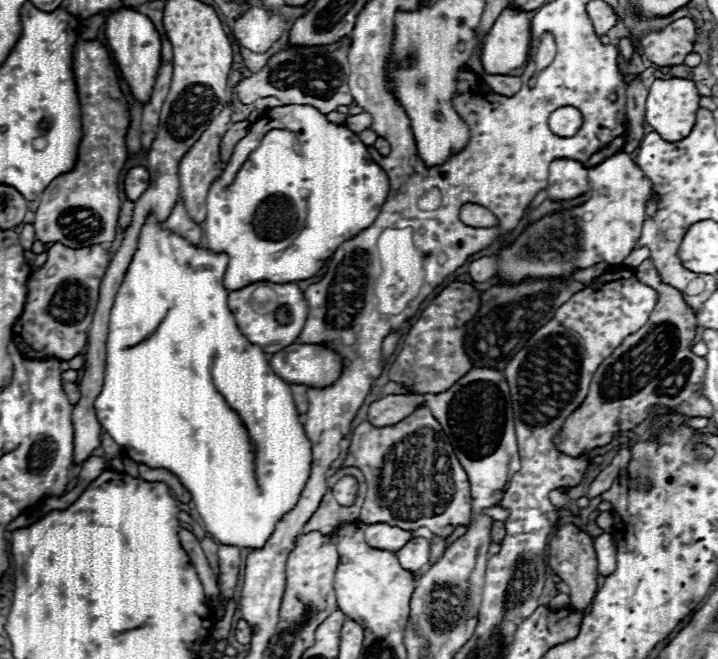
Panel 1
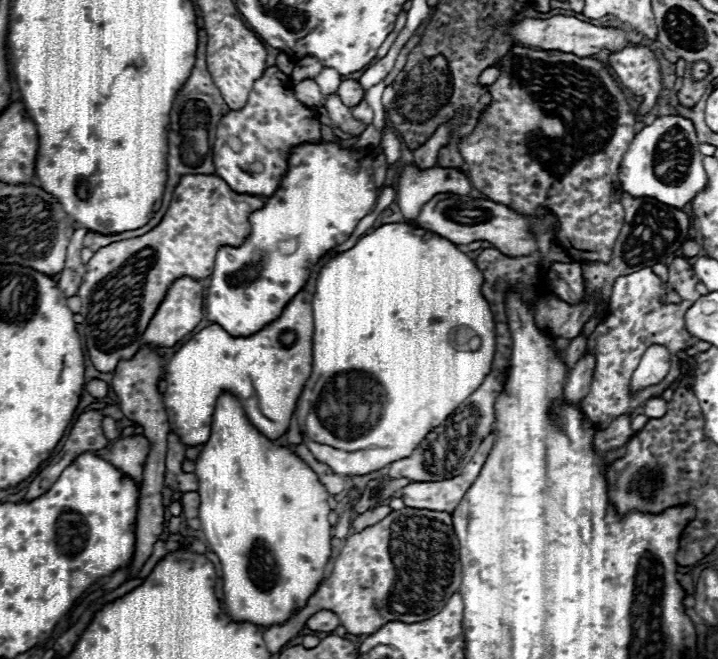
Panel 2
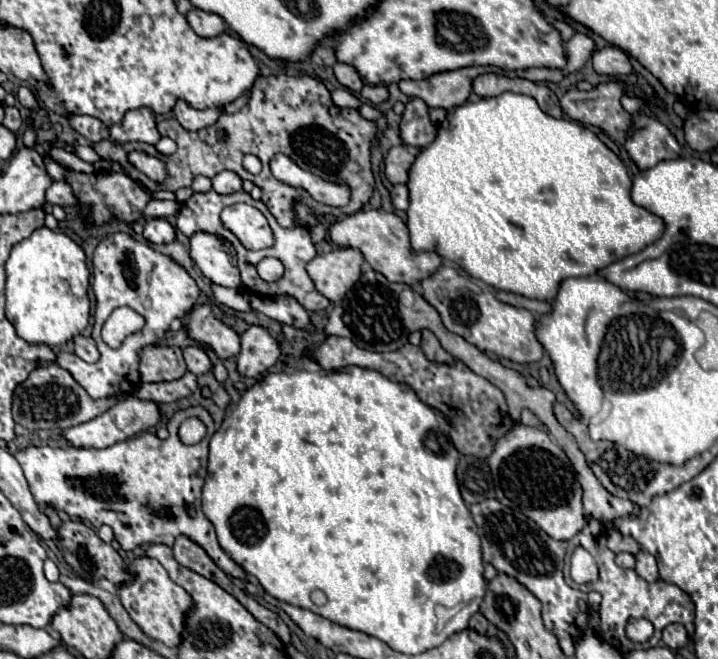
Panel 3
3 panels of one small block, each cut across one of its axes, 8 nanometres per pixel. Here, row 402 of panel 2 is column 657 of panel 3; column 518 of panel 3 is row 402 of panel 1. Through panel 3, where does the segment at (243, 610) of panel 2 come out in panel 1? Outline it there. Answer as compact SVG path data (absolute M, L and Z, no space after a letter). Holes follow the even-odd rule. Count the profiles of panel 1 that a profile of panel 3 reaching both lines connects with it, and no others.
M152 216L146 220L138 240L138 254L128 268L128 276L124 276L110 312L104 388L94 400L94 408L102 428L130 460L150 468L166 468L178 476L192 494L192 502L212 538L238 548L254 548L252 544L264 546L276 522L296 506L312 470L312 444L300 424L290 384L270 370L268 356L262 350L244 350L256 346L242 336L226 304L228 290L222 286L226 268L226 254L196 248L164 230ZM172 272L192 272L192 276L180 276L176 296L168 280Z

